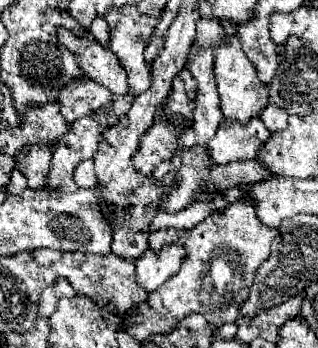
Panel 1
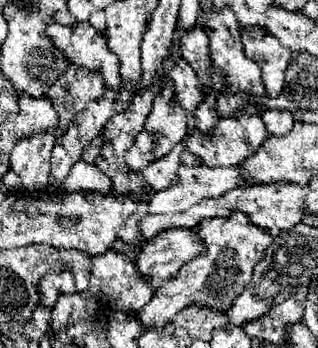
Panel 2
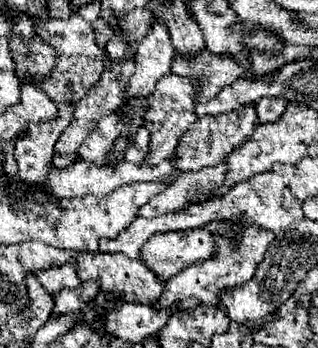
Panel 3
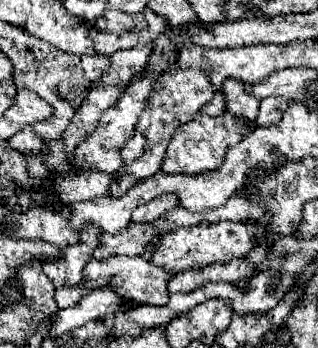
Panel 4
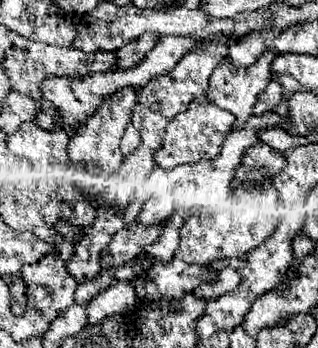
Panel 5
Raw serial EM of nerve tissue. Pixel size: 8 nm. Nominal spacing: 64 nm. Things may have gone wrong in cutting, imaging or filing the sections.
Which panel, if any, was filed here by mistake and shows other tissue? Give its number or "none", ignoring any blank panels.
none

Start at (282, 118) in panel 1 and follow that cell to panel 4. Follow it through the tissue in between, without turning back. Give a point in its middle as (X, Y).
(271, 111)

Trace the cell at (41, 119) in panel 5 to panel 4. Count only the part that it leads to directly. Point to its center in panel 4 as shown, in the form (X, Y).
(39, 67)

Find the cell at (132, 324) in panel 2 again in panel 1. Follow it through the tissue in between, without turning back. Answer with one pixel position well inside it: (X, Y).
(130, 347)

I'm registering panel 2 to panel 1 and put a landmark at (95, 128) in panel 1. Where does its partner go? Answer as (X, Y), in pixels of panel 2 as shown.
(91, 128)

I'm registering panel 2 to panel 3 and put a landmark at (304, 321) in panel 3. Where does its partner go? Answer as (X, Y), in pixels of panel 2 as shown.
(303, 319)

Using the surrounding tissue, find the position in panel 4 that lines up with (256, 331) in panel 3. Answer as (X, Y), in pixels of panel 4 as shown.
(258, 330)

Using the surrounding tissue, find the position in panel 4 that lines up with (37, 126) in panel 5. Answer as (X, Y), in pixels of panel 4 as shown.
(37, 125)

